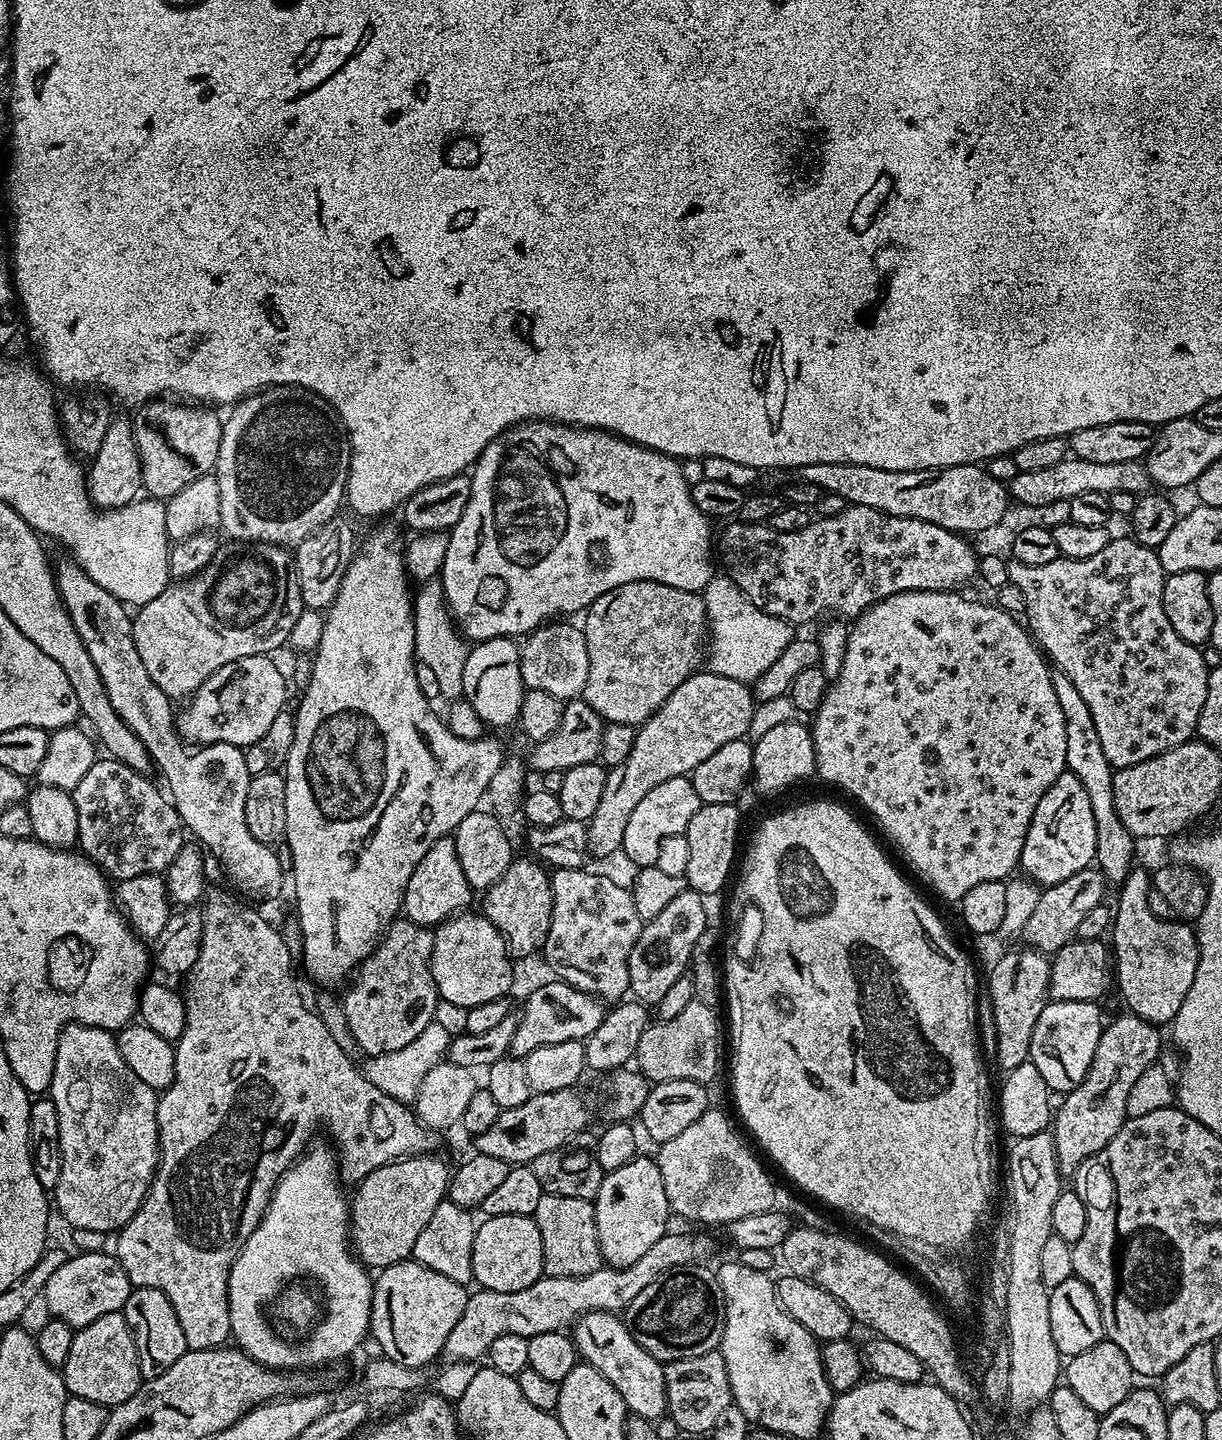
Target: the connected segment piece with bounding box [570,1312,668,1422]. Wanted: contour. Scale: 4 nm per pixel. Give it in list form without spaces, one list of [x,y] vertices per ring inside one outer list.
[[[588,1312],[575,1321],[570,1335],[576,1344],[579,1359],[594,1366],[622,1394],[629,1413],[653,1422],[668,1410],[664,1364],[655,1360],[630,1334],[628,1325],[615,1312]]]

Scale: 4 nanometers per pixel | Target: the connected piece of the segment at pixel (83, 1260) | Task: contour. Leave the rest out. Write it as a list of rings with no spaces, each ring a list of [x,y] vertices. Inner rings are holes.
[[[84,1252],[81,1256],[69,1255],[68,1260],[58,1270],[55,1270],[44,1286],[42,1301],[44,1300],[45,1306],[48,1307],[47,1315],[49,1317],[66,1322],[75,1330],[90,1326],[90,1322],[94,1322],[94,1318],[102,1318],[102,1314],[121,1311],[132,1290],[130,1278],[126,1274],[126,1270],[122,1270],[120,1261],[116,1259],[115,1255],[108,1253],[107,1256],[104,1252]]]

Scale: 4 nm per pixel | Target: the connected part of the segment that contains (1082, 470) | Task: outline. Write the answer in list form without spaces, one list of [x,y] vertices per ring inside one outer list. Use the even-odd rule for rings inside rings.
[[[1069,458],[1058,462],[1058,466],[1046,466],[1042,470],[1020,472],[1010,485],[1010,496],[1013,501],[1025,504],[1028,508],[1048,508],[1051,504],[1067,502],[1078,494],[1097,492],[1106,494],[1111,492],[1125,492],[1140,496],[1150,488],[1148,469],[1141,461],[1130,462],[1086,462]]]

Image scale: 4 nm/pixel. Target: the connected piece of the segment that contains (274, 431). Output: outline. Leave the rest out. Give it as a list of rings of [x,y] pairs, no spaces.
[[[274,384],[252,392],[231,405],[229,412],[232,413],[222,420],[224,429],[214,469],[220,503],[219,527],[236,540],[252,540],[253,545],[297,546],[341,511],[352,457],[344,423],[326,398],[289,384]]]

